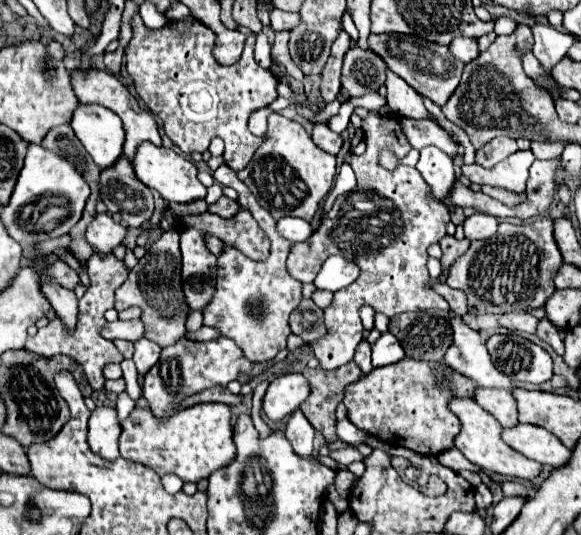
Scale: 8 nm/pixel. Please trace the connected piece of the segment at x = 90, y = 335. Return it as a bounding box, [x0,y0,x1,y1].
[24,254,128,392]

